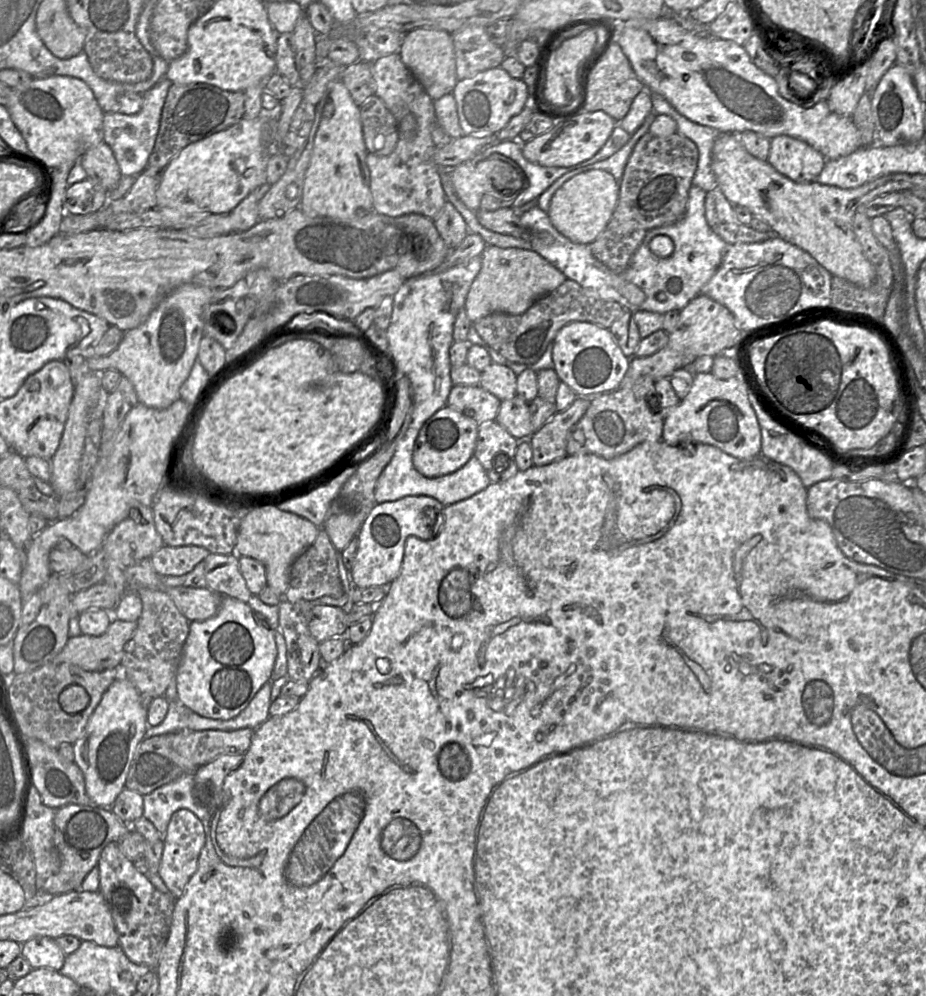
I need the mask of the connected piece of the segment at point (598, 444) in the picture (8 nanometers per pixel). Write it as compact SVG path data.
M643 376L631 385L621 385L614 391L591 398L585 414L568 431L567 455L595 454L613 459L643 442L662 440L664 420L656 403L658 398L655 396L654 383L652 377Z

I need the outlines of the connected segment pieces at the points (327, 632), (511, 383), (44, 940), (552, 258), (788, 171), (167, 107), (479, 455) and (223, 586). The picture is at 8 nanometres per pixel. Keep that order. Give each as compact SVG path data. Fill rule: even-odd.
M315 605L310 612L308 628L319 644L329 638L343 637L348 627L347 616L340 607Z
M491 363L481 372L480 386L501 401L511 399L517 394L517 375L507 366Z
M37 936L23 943L21 955L33 969L51 968L56 971L63 967L67 956L54 939L46 936Z
M692 185L688 194L687 209L684 217L678 222L654 228L644 237L642 243L632 256L628 268L621 273L614 273L605 265L598 261L592 254L591 247L588 244L574 243L562 235L551 223L548 215L545 215L550 228L540 231L538 234L529 236L531 250L537 252L545 260L560 270L567 279L573 280L584 289L591 291L593 297L600 297L603 300L614 301L621 304L626 310L633 313L644 310L665 314L671 310L681 311L692 299L701 293L704 285L712 278L719 268L723 255L729 244L720 238L708 225L705 217L705 197L707 192L698 186ZM540 233L548 233L553 237L553 243L546 245L540 239ZM664 235L674 242L674 252L668 258L656 257L650 250L650 241L658 236Z
M788 135L770 139L767 160L779 173L797 183L816 181L826 158L807 142Z
M206 83L173 84L168 91L160 120L156 143L147 166L147 173L159 174L187 145L229 128L245 113L245 93L227 91Z
M496 421L479 426L474 456L479 460L484 469L488 472L494 469L494 460L499 454L505 454L510 461L515 460L519 440L514 438L503 426Z
M209 554L205 561L205 579L208 589L221 595L247 603L251 593L239 570L239 556Z

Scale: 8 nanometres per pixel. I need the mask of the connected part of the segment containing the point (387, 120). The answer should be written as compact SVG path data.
M370 96L360 106L363 138L368 153L379 156L391 154L399 139L399 124L383 100Z

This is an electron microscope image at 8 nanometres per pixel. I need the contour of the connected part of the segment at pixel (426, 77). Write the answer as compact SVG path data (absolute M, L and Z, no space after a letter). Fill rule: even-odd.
M416 28L405 35L400 47L400 56L405 66L434 101L453 93L458 79L452 33L431 28Z

